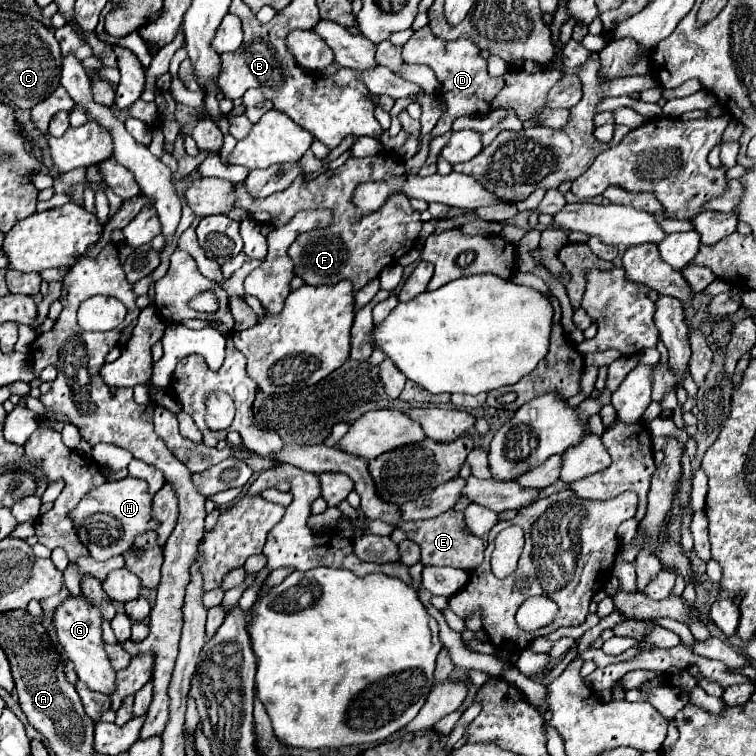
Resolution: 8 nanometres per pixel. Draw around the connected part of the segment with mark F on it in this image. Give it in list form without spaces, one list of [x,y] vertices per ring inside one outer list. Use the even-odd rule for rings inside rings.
[[[368,156],[368,158],[348,158],[340,168],[328,170],[312,180],[306,180],[306,176],[298,176],[286,190],[276,192],[268,198],[254,200],[242,184],[236,184],[236,206],[248,210],[252,218],[260,224],[272,224],[274,228],[280,228],[288,224],[288,220],[304,208],[332,208],[334,210],[334,222],[330,230],[318,230],[304,236],[298,236],[294,244],[290,246],[288,254],[296,264],[296,274],[304,278],[306,284],[320,286],[320,284],[336,284],[340,280],[350,280],[354,284],[354,290],[362,288],[368,280],[376,278],[382,268],[392,266],[400,260],[402,254],[406,254],[414,240],[418,238],[418,232],[422,228],[420,214],[410,206],[410,200],[400,196],[390,196],[388,204],[380,208],[380,212],[372,212],[368,216],[356,218],[356,206],[352,204],[352,192],[358,184],[364,184],[368,180],[392,180],[392,176],[404,174],[404,160],[398,156]]]

